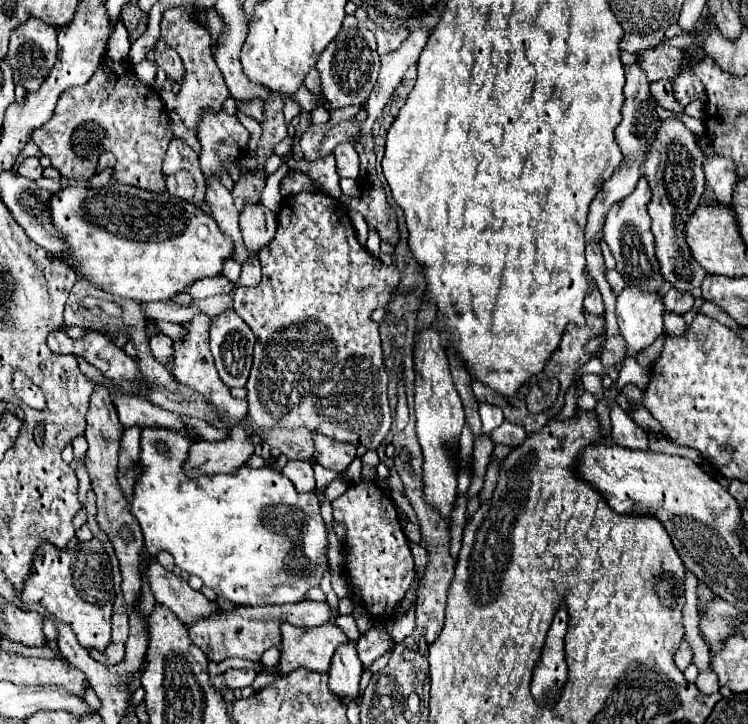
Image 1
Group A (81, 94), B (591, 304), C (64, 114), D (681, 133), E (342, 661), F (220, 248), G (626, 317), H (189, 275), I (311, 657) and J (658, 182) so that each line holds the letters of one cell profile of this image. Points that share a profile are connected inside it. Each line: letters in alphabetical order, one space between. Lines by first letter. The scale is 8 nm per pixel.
A C
B
D J
E
F H
G
I

